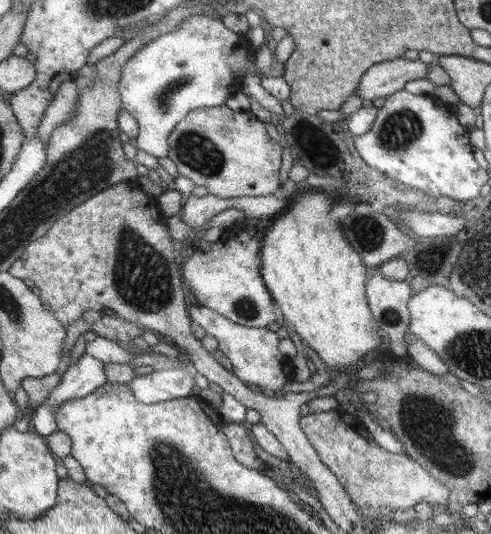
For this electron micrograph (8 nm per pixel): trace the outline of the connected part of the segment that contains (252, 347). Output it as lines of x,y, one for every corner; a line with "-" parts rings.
196,303
189,307
189,318
193,324
201,326
205,334
213,336
217,341
217,349
231,363
231,373
241,382
257,386
263,392
272,393
289,382
291,362
289,358
281,356
277,350
277,334
267,330
267,327
253,328
245,325
233,324
233,321
219,316
213,310

